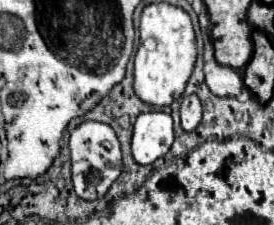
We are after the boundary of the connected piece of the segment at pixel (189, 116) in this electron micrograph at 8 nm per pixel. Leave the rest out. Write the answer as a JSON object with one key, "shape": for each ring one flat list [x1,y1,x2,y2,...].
{"shape":[[195,94,185,96,181,102,181,126,185,132,191,132,201,122,201,102]]}

